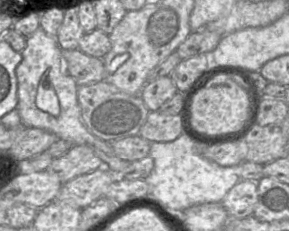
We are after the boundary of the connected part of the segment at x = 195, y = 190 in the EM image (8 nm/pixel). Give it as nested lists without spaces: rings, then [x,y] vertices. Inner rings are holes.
[[[182,134],[170,142],[152,142],[149,156],[153,159],[154,168],[145,179],[149,186],[149,196],[146,196],[169,210],[182,212],[192,206],[204,203],[221,203],[226,194],[241,180],[241,165],[222,167],[207,160],[200,154],[200,144]]]

